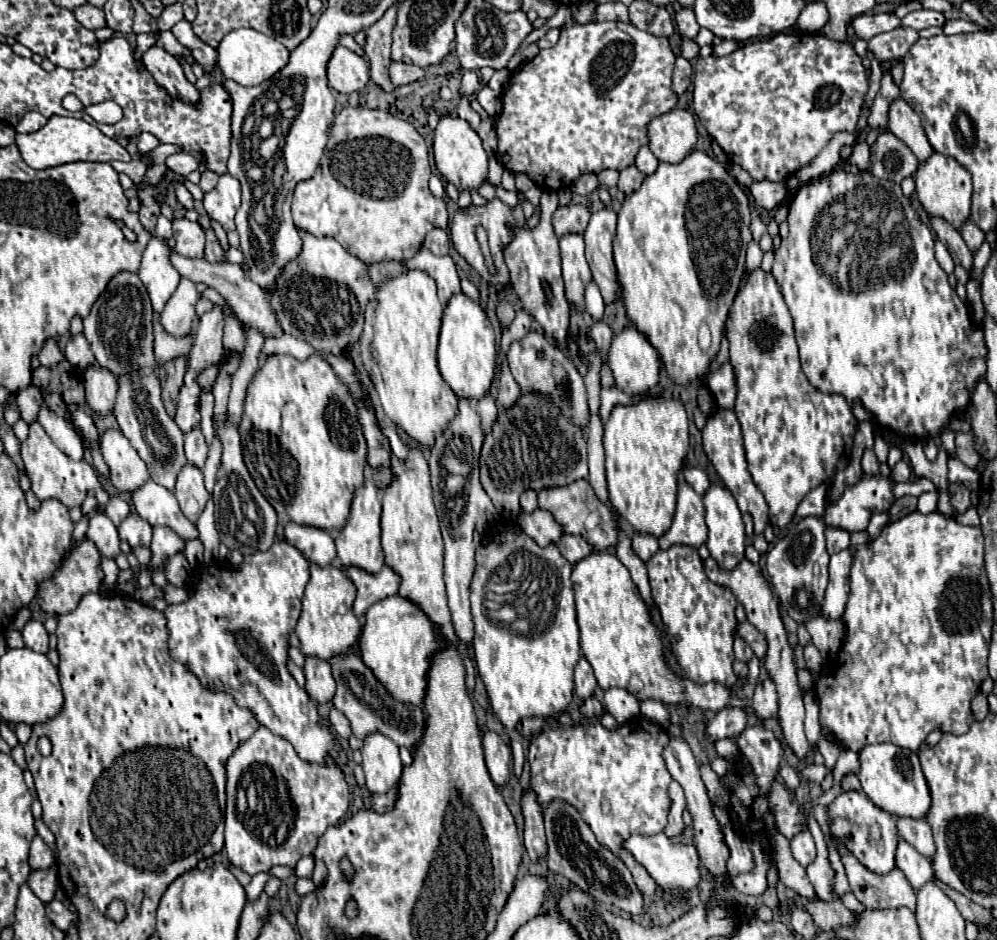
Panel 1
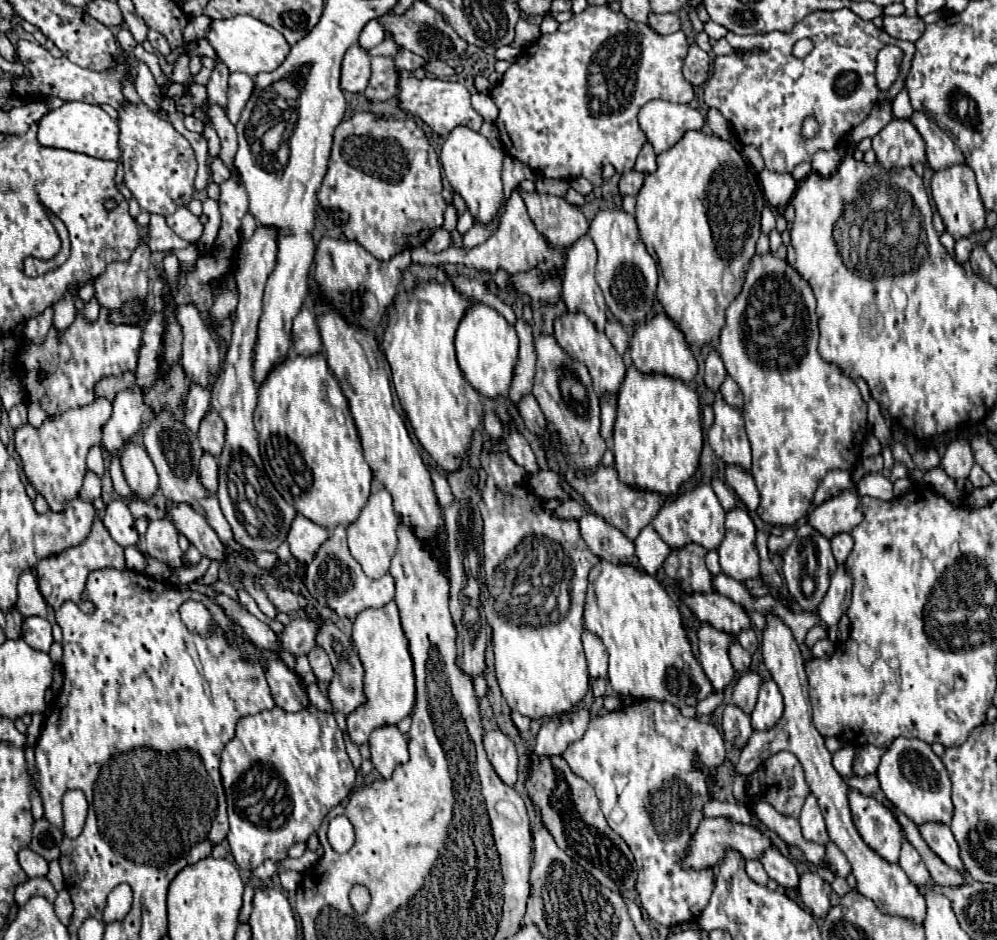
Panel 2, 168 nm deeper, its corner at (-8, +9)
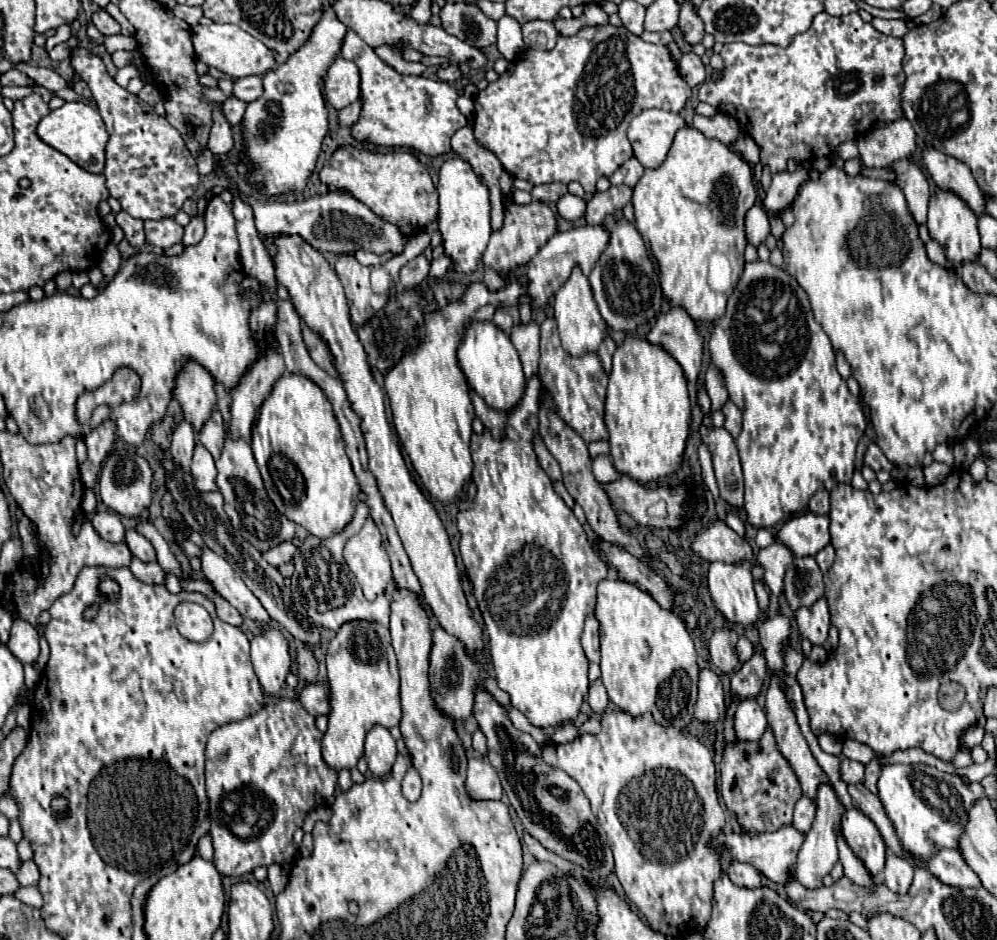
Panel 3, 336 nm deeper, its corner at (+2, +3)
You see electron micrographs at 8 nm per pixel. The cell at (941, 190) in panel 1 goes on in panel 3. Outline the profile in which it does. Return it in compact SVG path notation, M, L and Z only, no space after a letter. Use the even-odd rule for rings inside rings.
M939 189L931 197L929 213L927 213L927 227L929 227L931 239L935 239L939 245L943 245L945 257L949 263L963 265L965 261L975 261L979 257L981 243L979 243L979 231L977 231L977 215L955 193Z

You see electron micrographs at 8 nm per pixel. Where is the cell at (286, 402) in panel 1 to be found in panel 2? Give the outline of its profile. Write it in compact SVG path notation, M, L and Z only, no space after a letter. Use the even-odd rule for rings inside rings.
M291 355L283 363L275 365L259 387L259 403L253 421L259 435L263 461L269 467L267 475L289 505L329 531L337 525L347 527L359 517L359 511L371 493L371 467L363 457L361 439L349 411L349 401L331 373L325 355Z

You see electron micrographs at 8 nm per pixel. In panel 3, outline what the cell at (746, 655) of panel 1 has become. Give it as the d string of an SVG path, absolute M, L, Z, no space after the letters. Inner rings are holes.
M739 637L737 645L735 645L735 653L737 653L739 661L743 663L743 661L747 661L755 653L755 649L753 649L753 645L751 645L751 641L747 637Z

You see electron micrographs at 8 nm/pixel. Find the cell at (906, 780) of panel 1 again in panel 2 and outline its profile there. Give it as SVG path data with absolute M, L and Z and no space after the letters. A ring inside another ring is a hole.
M895 739L883 753L881 763L877 767L877 779L881 783L883 795L911 821L939 821L949 823L953 817L951 803L951 781L941 763L941 759L933 753L931 745L921 739Z

